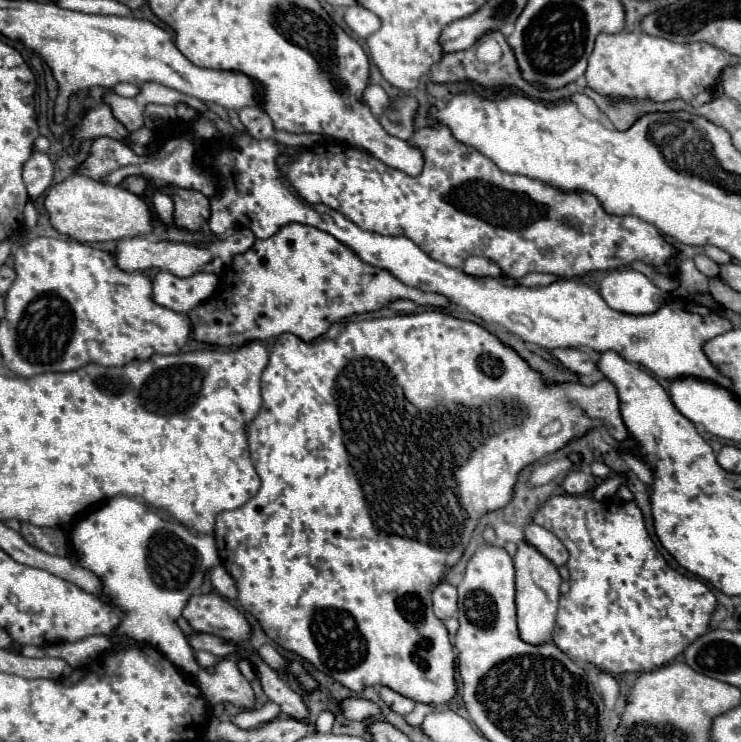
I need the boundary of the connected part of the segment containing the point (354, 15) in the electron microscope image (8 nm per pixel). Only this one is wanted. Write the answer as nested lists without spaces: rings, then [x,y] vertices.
[[[353,5],[345,11],[343,21],[347,23],[347,27],[351,31],[355,31],[361,39],[367,39],[371,33],[375,33],[381,27],[381,21],[377,15],[373,15],[371,11],[367,11],[361,5]]]

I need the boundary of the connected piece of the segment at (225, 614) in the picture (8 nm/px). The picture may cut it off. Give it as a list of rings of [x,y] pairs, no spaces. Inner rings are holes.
[[[215,593],[193,595],[183,609],[183,617],[195,631],[215,633],[235,643],[245,641],[251,635],[251,625],[243,613],[237,611],[237,607],[233,607],[225,597]]]

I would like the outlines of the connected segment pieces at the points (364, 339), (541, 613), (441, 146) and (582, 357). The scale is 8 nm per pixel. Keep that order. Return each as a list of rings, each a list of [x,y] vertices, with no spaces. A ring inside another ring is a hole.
[[[439,311],[365,319],[355,323],[339,321],[333,323],[325,335],[327,337],[305,343],[299,337],[285,333],[275,343],[267,369],[261,377],[261,411],[247,425],[251,461],[261,479],[261,487],[257,495],[249,499],[243,507],[235,511],[223,511],[221,523],[217,517],[217,549],[223,567],[237,583],[239,605],[259,621],[263,631],[279,647],[297,653],[321,673],[333,677],[355,693],[361,693],[369,685],[385,685],[405,697],[411,697],[413,701],[447,705],[457,691],[453,669],[455,651],[443,621],[435,619],[435,613],[431,611],[431,589],[441,583],[447,569],[461,559],[479,517],[487,511],[501,509],[511,501],[513,485],[525,465],[555,453],[571,439],[587,433],[591,427],[607,427],[611,437],[617,441],[629,439],[629,431],[619,411],[617,389],[607,379],[595,383],[593,387],[585,387],[581,383],[547,385],[537,371],[533,371],[513,349],[505,347],[495,335],[471,321],[455,319]],[[547,425],[549,435],[543,435],[543,429]]]
[[[525,541],[519,543],[513,563],[515,563],[515,587],[517,587],[515,605],[517,605],[519,637],[531,645],[547,643],[551,639],[551,631],[557,615],[557,603],[559,603],[561,577],[557,573],[557,567]]]
[[[439,125],[439,129],[423,127],[415,131],[409,143],[419,147],[425,157],[423,173],[417,177],[409,177],[403,171],[391,169],[379,159],[349,145],[341,147],[335,143],[331,143],[331,149],[329,143],[327,149],[321,147],[321,155],[315,149],[299,149],[295,157],[281,157],[279,165],[289,183],[307,203],[325,203],[365,231],[379,235],[403,235],[417,243],[429,257],[449,267],[461,269],[467,257],[481,255],[497,263],[501,271],[513,279],[521,279],[533,271],[571,279],[589,271],[623,269],[633,261],[643,261],[663,275],[675,273],[669,267],[669,261],[677,255],[677,249],[667,243],[651,223],[631,215],[609,215],[591,193],[561,193],[547,183],[533,181],[523,175],[503,173],[491,159],[473,147],[459,143],[443,125]]]
[[[553,349],[551,355],[557,357],[565,369],[569,369],[577,375],[589,375],[589,373],[597,371],[595,361],[589,355],[581,353],[579,349]]]

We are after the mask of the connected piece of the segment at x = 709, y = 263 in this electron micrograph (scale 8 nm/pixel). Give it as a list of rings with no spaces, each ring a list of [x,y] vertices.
[[[699,254],[695,256],[694,262],[697,269],[708,278],[713,278],[719,275],[720,269],[718,264],[706,255]]]

